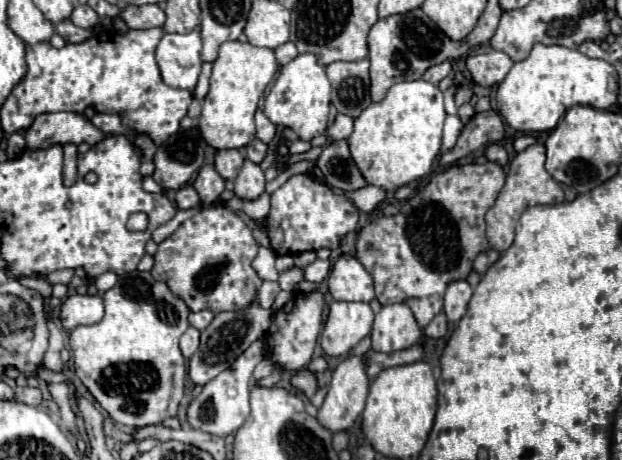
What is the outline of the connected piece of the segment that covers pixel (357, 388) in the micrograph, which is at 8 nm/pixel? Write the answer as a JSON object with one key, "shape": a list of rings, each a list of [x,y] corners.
{"shape":[[[364,339],[364,343],[360,343],[360,347],[354,347],[352,357],[342,361],[336,367],[336,371],[332,373],[330,391],[324,399],[324,405],[318,409],[318,415],[316,415],[318,423],[332,433],[348,431],[354,425],[354,421],[358,419],[358,415],[362,415],[362,411],[364,411],[364,403],[368,397],[368,377],[364,371],[364,351],[368,351],[368,349],[370,349],[370,339]]]}

